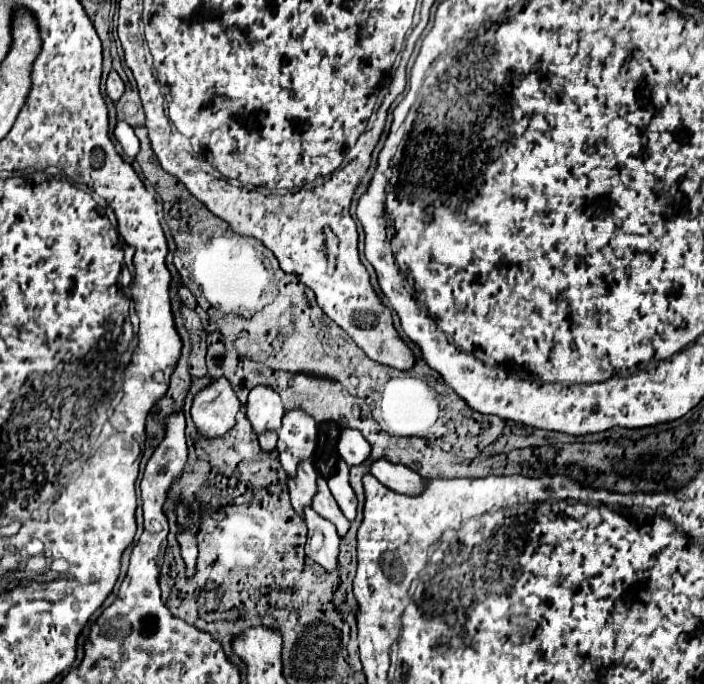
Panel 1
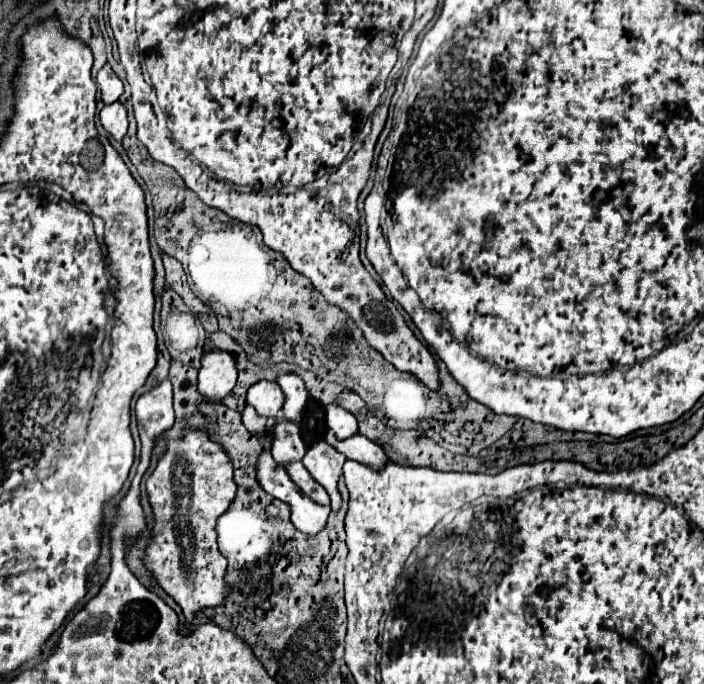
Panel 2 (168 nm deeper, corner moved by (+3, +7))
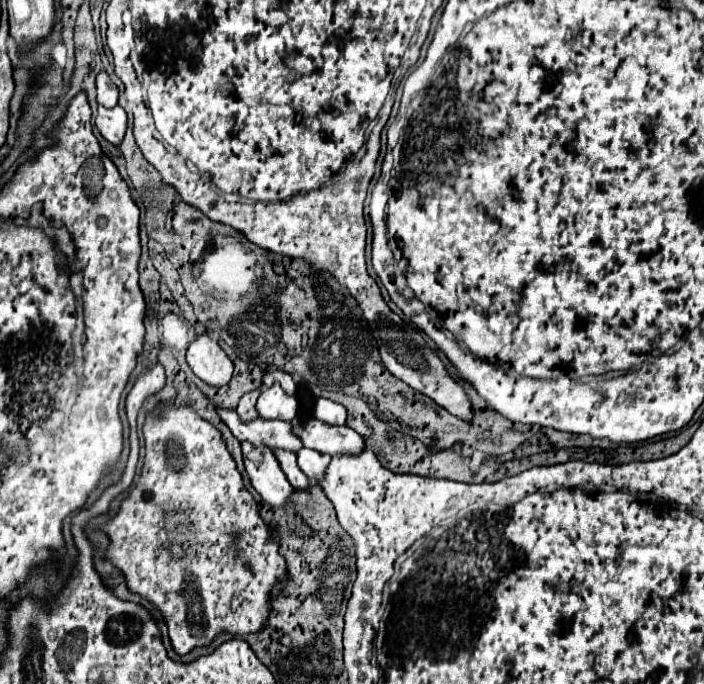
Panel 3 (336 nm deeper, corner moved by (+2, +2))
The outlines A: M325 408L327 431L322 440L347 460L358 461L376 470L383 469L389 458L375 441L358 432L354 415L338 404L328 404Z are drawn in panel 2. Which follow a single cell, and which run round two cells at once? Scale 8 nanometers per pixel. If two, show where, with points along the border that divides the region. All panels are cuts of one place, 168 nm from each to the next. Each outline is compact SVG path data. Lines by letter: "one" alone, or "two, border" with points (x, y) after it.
A: two, border (327, 428), (339, 439), (357, 432)

